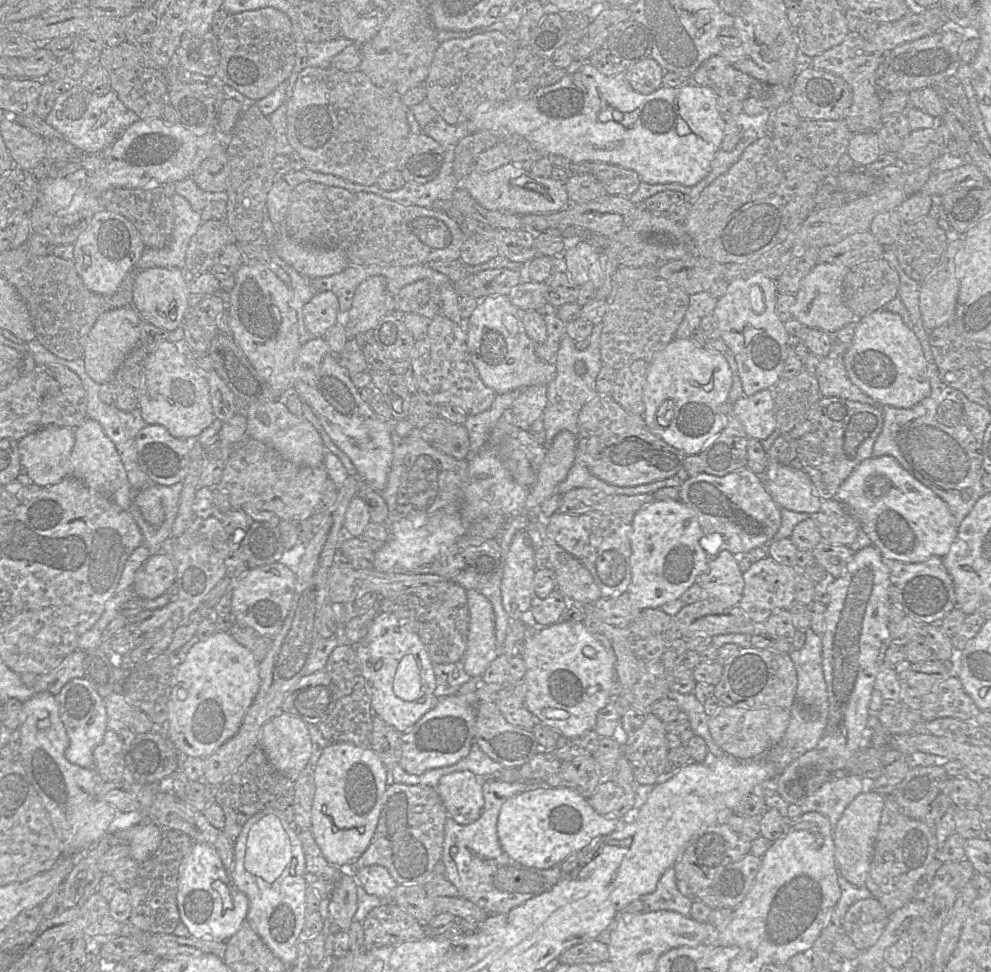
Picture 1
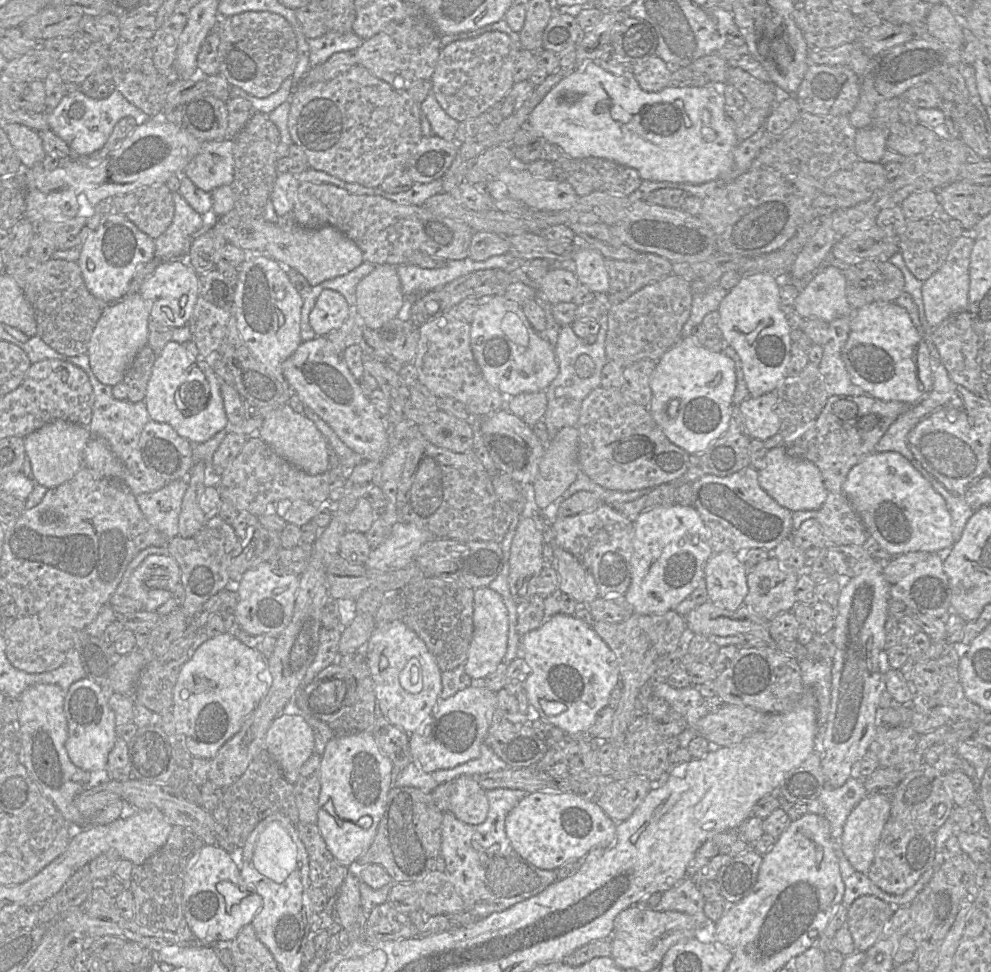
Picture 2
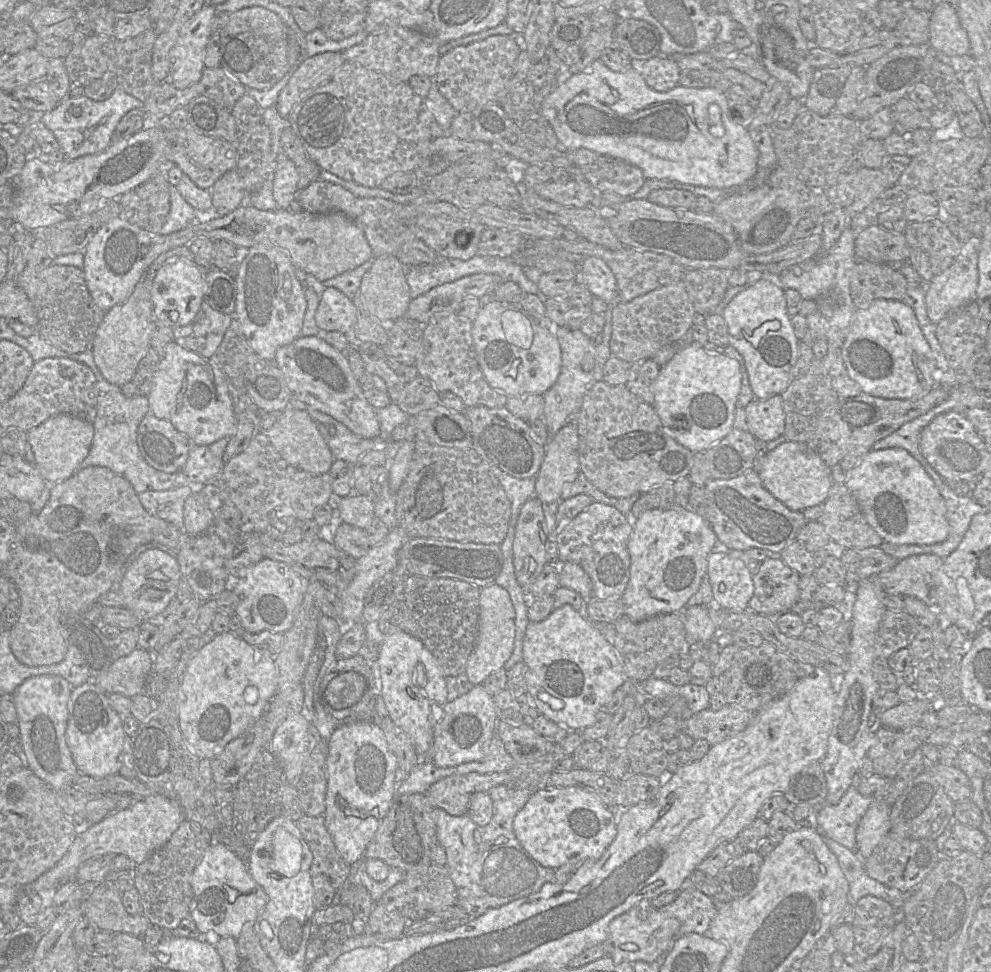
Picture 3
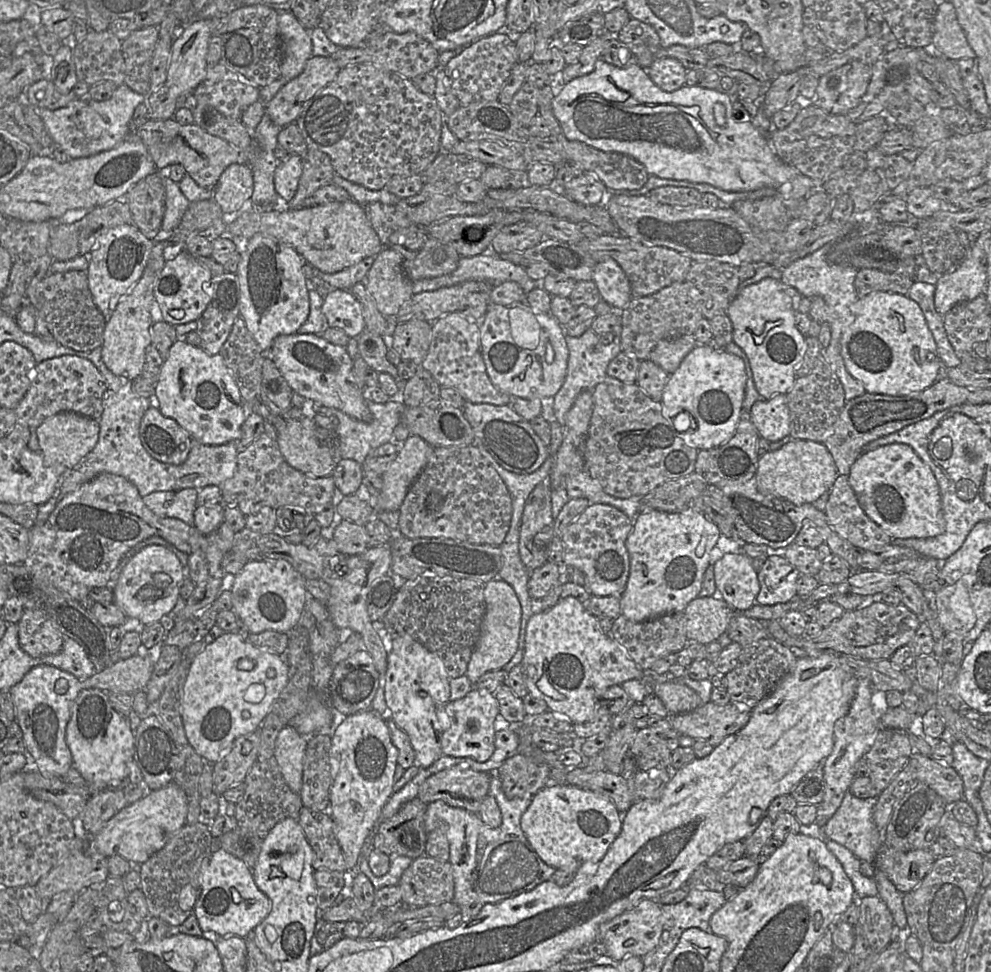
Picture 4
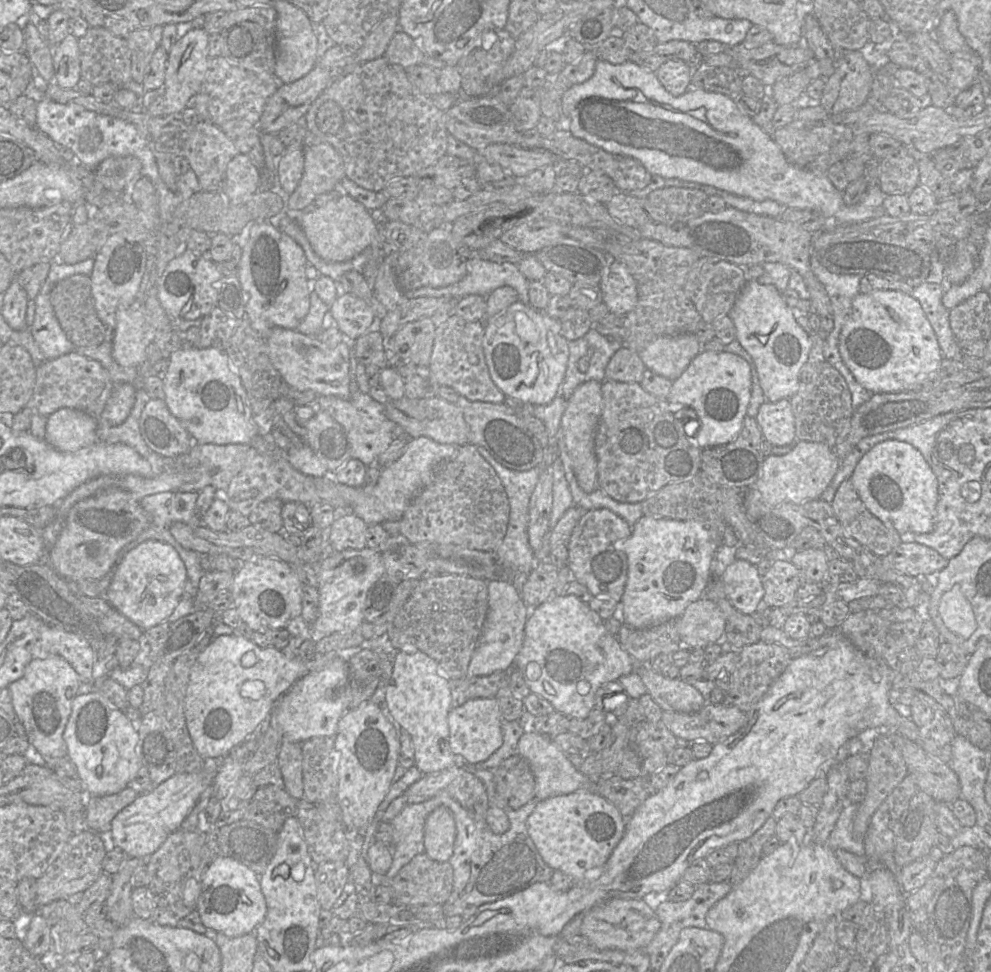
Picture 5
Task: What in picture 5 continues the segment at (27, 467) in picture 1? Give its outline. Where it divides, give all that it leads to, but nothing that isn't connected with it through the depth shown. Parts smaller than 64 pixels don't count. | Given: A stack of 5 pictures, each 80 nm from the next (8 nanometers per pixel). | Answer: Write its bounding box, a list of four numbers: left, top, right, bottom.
[45,408,99,452]

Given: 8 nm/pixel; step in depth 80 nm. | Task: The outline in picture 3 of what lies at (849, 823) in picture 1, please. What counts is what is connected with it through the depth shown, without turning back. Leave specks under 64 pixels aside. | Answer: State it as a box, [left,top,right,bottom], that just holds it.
[856,800,891,860]

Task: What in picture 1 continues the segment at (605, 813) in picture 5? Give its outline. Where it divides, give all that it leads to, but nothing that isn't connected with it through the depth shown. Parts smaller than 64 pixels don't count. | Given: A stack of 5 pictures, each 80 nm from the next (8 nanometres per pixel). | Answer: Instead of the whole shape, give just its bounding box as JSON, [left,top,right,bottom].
[497,788,617,869]

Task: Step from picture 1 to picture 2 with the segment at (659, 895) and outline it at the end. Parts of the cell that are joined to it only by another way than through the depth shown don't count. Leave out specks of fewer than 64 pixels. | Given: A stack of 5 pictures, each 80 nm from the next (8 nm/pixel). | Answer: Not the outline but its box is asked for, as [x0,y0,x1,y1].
[651,878,711,928]

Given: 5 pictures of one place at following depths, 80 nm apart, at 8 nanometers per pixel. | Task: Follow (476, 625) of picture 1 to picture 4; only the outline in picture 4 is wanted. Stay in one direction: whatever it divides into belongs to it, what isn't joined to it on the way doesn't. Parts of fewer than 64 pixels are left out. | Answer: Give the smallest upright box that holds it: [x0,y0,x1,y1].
[465,579,521,684]

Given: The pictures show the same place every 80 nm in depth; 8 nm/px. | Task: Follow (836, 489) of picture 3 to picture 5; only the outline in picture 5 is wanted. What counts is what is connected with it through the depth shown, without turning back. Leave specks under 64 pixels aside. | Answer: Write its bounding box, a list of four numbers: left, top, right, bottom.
[831,480,902,557]

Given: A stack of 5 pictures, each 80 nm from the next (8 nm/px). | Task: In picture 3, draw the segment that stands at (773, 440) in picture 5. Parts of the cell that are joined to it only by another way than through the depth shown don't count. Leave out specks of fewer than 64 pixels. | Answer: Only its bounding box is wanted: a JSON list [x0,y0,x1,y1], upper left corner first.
[744,395,785,441]

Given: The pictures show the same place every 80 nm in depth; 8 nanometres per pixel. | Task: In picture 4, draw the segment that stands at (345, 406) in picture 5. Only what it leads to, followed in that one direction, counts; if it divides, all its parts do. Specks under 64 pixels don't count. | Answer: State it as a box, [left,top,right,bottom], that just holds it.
[314,398,405,464]

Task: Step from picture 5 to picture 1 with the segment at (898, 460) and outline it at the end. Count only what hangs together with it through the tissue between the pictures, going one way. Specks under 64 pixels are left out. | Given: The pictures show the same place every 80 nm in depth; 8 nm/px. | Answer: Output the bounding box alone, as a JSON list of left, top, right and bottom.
[835,455,958,563]

